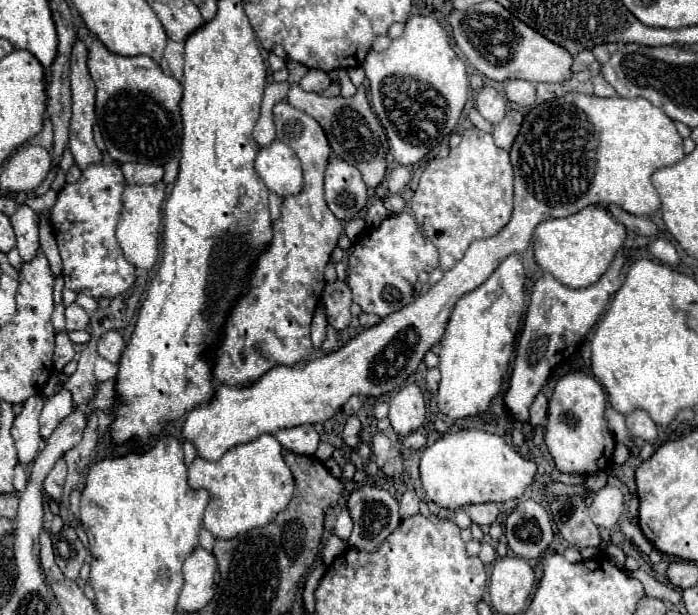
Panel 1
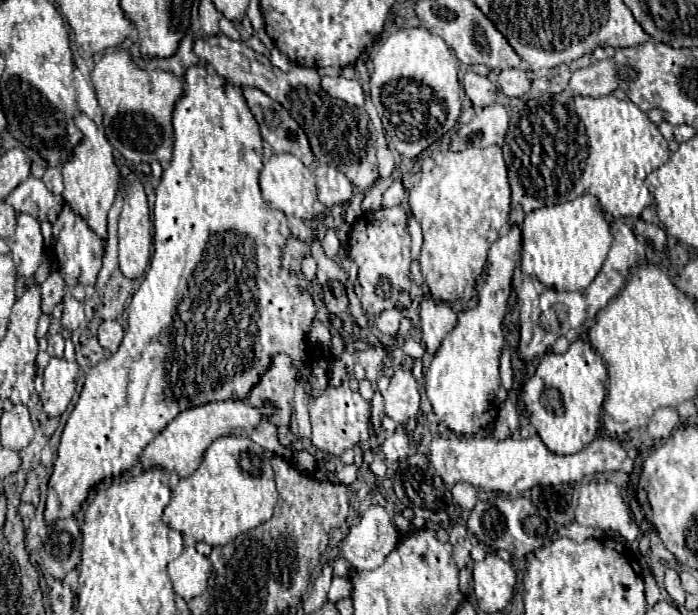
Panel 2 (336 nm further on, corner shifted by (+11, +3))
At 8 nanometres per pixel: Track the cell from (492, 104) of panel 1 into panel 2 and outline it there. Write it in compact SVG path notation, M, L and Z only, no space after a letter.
M468 71L464 75L464 89L466 89L466 95L476 109L492 105L496 101L496 93L498 93L496 85L488 77L476 75L472 71Z

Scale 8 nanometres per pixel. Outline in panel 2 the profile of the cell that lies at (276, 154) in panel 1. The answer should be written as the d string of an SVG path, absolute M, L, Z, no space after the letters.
M282 153L282 155L272 155L266 163L264 169L260 173L260 189L264 199L278 211L286 213L286 215L294 215L300 219L314 219L316 217L316 185L314 185L314 175L308 167L304 167L304 163L300 159L296 159L290 153Z

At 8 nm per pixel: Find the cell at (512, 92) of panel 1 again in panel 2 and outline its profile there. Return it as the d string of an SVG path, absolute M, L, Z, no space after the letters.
M504 69L498 77L498 87L506 97L522 97L530 89L530 77L522 69Z

